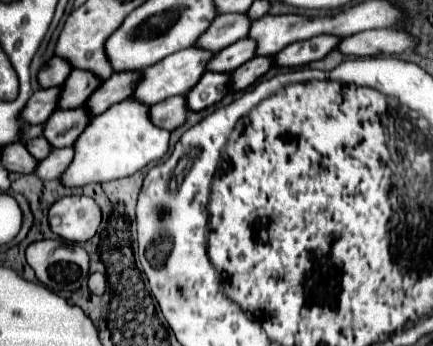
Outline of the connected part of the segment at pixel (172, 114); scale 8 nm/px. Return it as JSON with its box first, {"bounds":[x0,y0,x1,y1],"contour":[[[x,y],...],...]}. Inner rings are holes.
{"bounds":[149,97,187,131],"contour":[[[173,97],[169,101],[161,101],[161,105],[151,105],[149,109],[149,119],[153,125],[173,131],[187,119],[187,109],[185,109],[185,97]]]}

